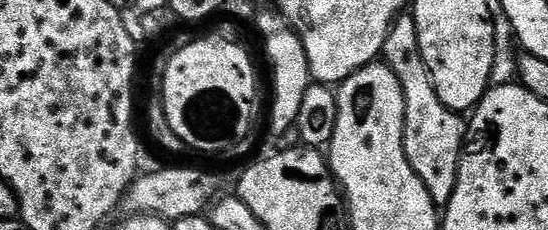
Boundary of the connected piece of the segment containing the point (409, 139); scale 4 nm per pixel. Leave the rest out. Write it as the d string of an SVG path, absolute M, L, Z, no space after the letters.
M411 16L398 17L385 41L383 51L385 65L399 76L399 84L405 93L405 151L411 168L423 180L427 192L431 192L431 200L438 208L449 205L457 183L457 166L461 162L461 151L467 137L467 126L462 115L449 110L439 100L425 67L423 56L419 52L419 32L415 28L415 20Z

